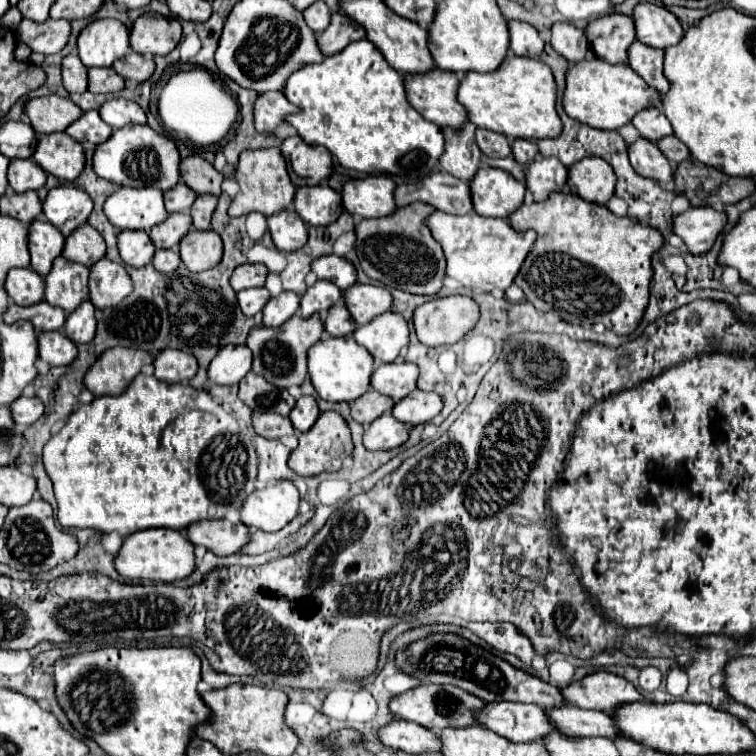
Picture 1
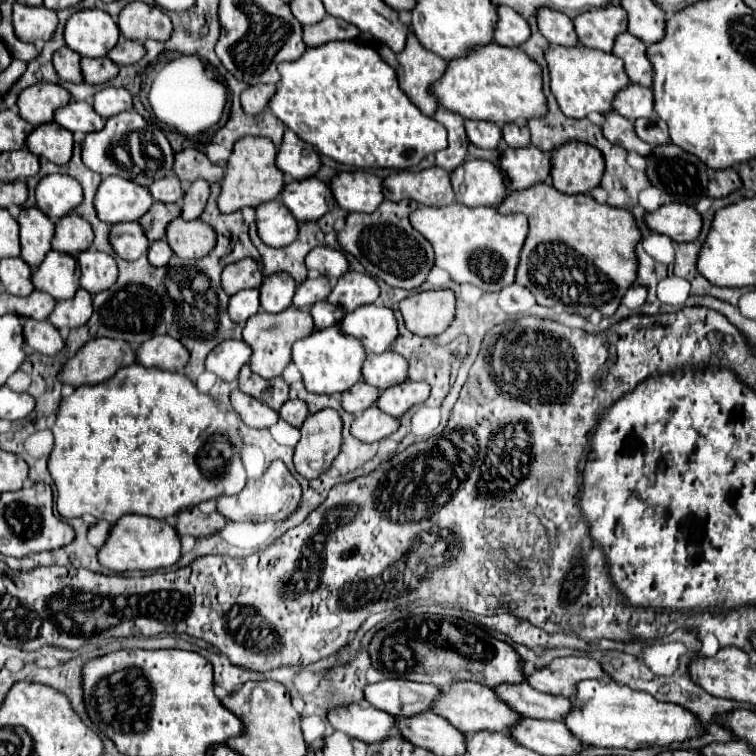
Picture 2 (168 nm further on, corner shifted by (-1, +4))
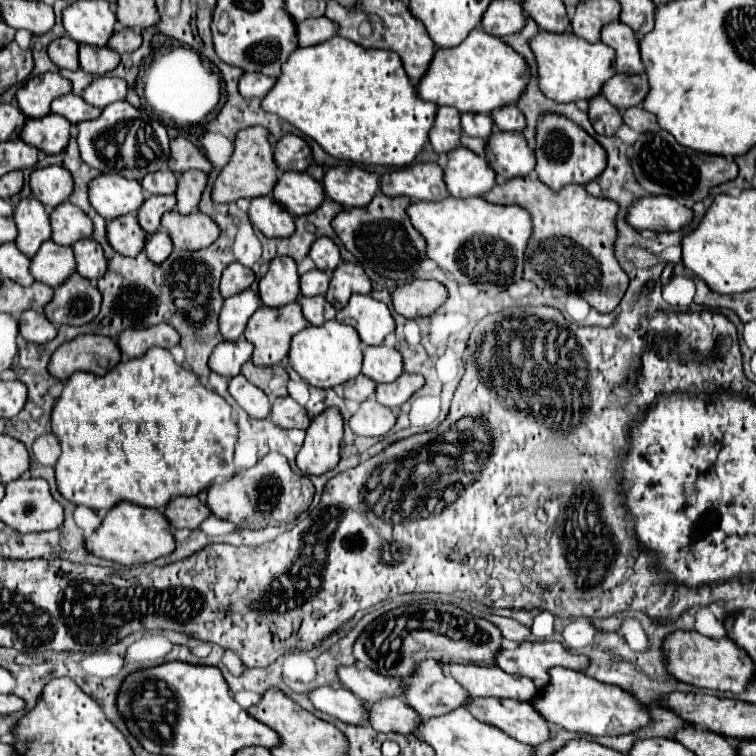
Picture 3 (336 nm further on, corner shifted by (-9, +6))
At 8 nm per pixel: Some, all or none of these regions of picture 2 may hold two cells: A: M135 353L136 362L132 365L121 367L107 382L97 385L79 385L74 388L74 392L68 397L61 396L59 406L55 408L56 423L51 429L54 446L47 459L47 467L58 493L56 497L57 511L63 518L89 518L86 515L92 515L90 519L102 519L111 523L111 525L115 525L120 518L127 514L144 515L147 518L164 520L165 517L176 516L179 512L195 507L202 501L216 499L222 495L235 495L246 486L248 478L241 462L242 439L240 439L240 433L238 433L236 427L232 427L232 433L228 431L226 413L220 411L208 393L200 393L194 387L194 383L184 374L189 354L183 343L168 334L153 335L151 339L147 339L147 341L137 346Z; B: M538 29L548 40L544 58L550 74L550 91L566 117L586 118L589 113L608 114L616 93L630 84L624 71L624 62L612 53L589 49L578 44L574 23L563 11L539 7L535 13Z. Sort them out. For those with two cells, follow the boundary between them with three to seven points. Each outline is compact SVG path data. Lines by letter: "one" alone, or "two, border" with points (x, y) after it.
A: two, border (136, 362), (145, 366), (155, 366), (170, 371), (183, 371)
B: two, border (577, 44), (572, 46), (549, 45)

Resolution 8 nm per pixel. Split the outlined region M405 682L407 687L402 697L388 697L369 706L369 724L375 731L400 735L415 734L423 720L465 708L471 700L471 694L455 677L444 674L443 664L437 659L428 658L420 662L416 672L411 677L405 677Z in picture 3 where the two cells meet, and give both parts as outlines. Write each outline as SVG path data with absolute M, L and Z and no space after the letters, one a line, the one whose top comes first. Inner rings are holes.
M428 658L420 662L416 672L411 677L405 677L405 682L407 682L407 687L402 698L418 712L422 721L447 715L455 712L455 709L465 708L471 700L471 694L460 682L456 681L455 677L444 674L443 664L437 659Z
M388 697L369 706L369 724L379 733L415 734L422 720L402 697Z

